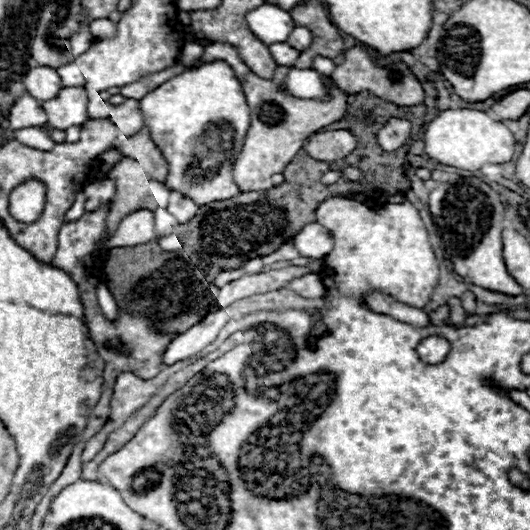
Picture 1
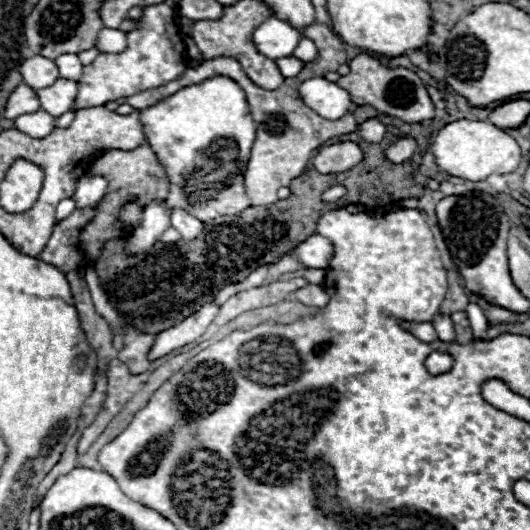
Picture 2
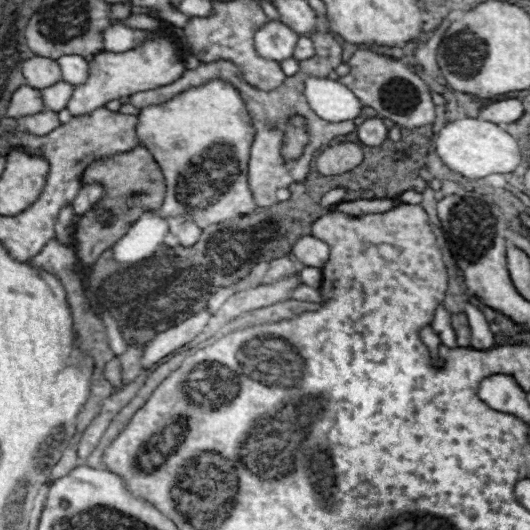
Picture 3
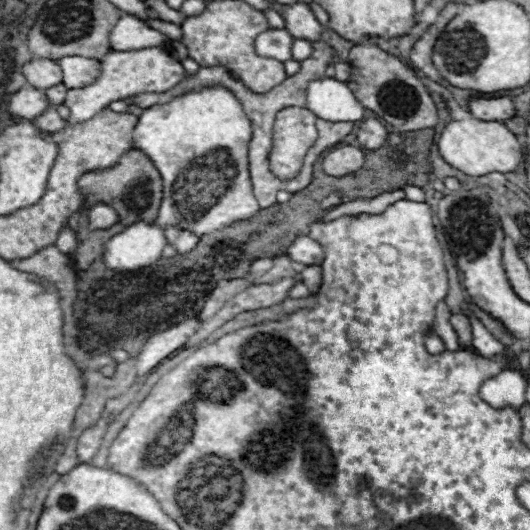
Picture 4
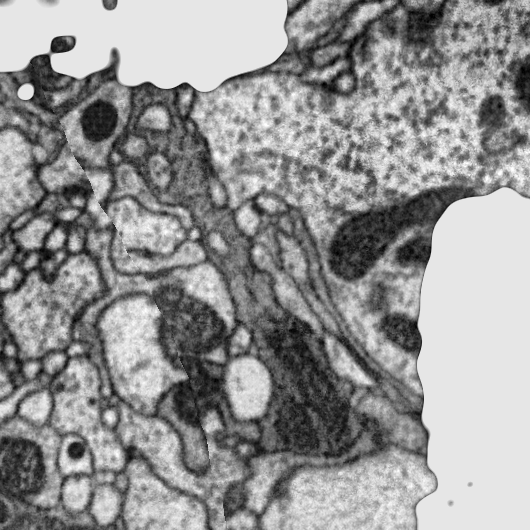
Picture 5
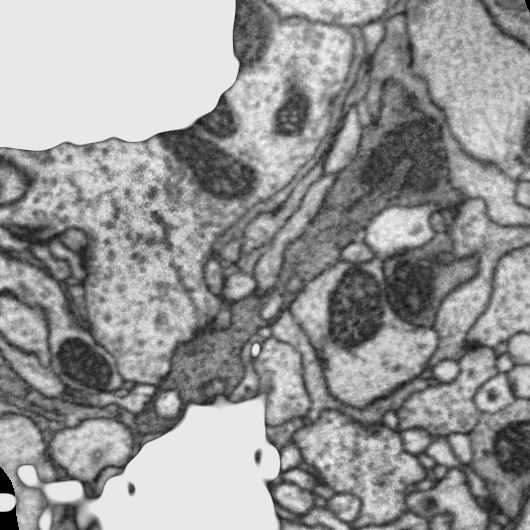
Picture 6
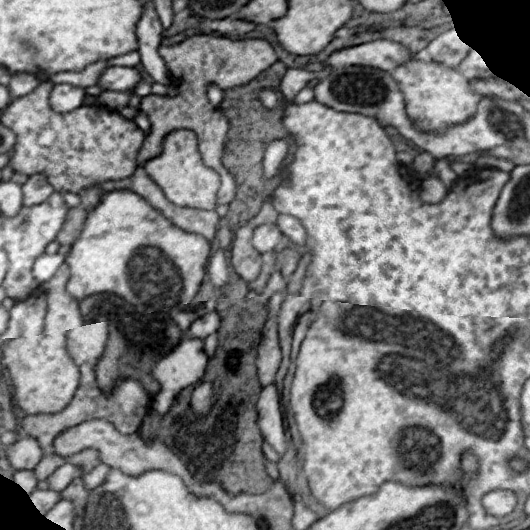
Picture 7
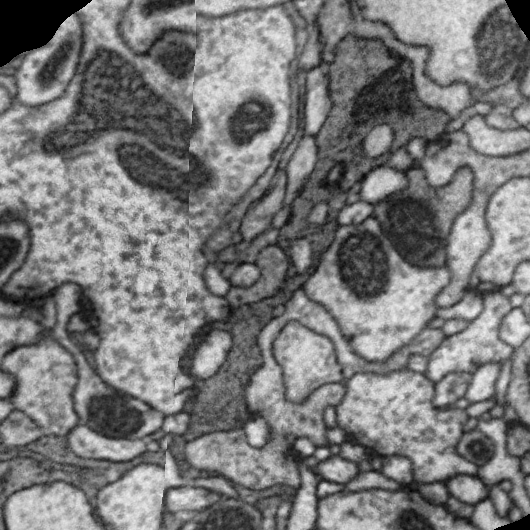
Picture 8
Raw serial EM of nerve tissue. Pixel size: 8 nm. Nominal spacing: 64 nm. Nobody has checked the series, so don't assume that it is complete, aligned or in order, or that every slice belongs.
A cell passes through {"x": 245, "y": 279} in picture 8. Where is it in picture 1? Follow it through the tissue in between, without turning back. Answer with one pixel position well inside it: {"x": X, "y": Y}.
{"x": 314, "y": 241}

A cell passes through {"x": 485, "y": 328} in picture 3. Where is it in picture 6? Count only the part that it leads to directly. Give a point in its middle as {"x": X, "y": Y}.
{"x": 4, "y": 237}

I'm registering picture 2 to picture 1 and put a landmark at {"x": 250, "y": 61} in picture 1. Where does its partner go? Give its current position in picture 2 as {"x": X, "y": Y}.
{"x": 256, "y": 73}

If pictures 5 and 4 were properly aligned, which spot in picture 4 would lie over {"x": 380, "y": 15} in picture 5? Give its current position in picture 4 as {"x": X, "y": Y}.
{"x": 505, "y": 381}

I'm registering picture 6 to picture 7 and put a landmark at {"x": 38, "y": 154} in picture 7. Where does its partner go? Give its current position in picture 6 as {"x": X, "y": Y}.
{"x": 395, "y": 468}

